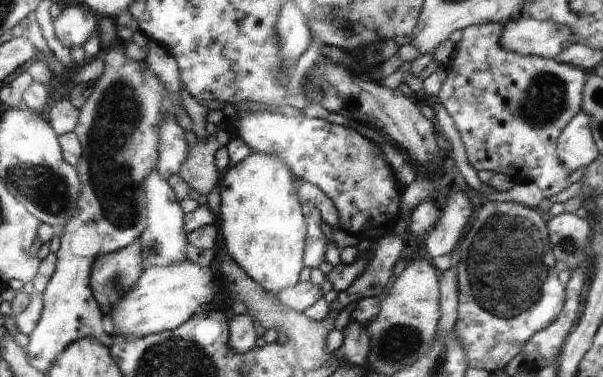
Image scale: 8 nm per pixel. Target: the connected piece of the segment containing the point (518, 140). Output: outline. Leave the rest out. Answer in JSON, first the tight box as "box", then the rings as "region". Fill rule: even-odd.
{"box":[438,21,587,198],"region":[[[488,21],[486,24],[467,26],[463,30],[462,38],[455,46],[454,55],[450,60],[452,68],[450,68],[446,80],[442,83],[438,97],[454,121],[456,130],[458,130],[458,134],[460,134],[460,140],[462,140],[462,144],[464,144],[468,163],[470,163],[470,166],[472,166],[474,170],[477,170],[477,172],[480,172],[480,170],[491,170],[493,173],[502,172],[502,174],[506,174],[506,178],[512,178],[515,183],[532,182],[542,190],[544,198],[550,197],[568,187],[566,180],[568,180],[570,172],[564,168],[564,165],[558,158],[556,141],[562,130],[564,130],[564,127],[582,108],[583,88],[587,79],[586,72],[575,66],[559,63],[556,59],[542,58],[538,55],[521,55],[507,51],[501,45],[503,25],[503,23]]]}

